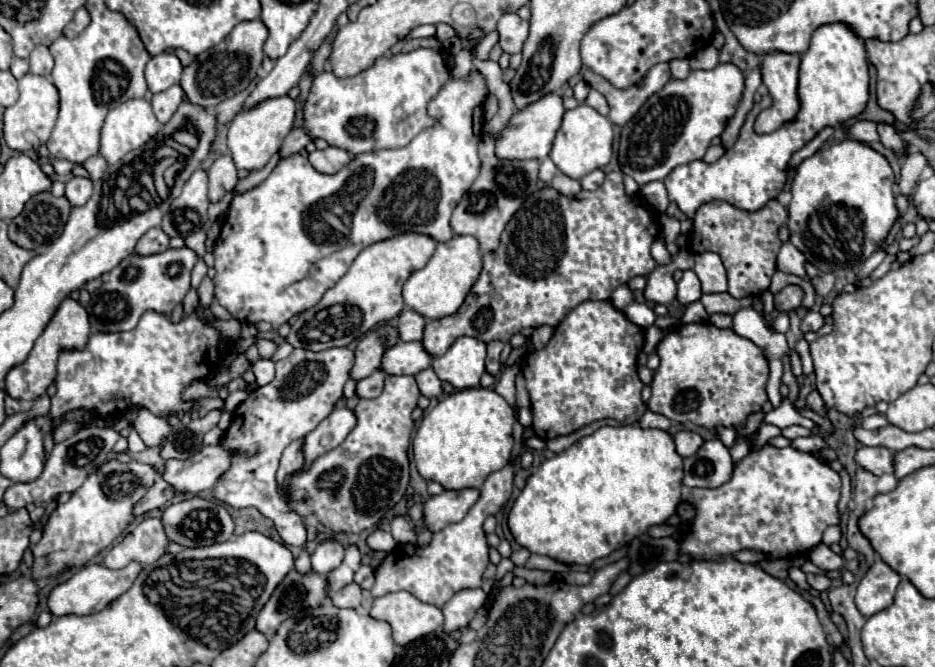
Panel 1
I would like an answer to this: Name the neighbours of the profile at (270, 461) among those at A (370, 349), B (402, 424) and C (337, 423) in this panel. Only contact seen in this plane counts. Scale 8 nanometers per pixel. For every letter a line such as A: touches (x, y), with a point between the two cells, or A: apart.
A: touches (353, 361)
B: touches (295, 511)
C: touches (321, 421)

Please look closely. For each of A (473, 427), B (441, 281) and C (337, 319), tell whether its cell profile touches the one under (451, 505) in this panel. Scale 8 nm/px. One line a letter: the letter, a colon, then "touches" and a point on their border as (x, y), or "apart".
A: touches (461, 489)
B: apart
C: apart

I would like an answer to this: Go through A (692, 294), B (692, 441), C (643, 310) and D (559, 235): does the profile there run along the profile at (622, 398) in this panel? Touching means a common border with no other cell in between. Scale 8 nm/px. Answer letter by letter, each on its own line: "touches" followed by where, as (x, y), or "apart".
A: apart
B: apart
C: touches (630, 321)
D: touches (581, 303)

